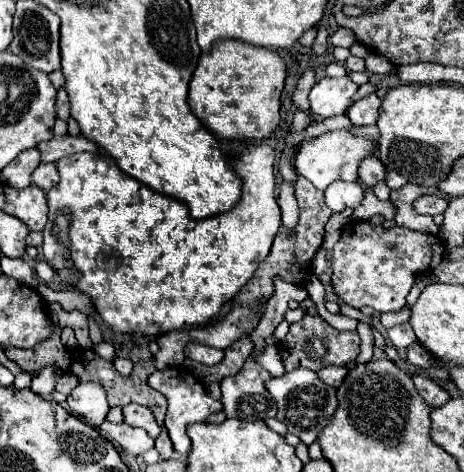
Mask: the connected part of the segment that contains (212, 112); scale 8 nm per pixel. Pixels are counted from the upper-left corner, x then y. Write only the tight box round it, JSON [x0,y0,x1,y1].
[188,40,286,140]

